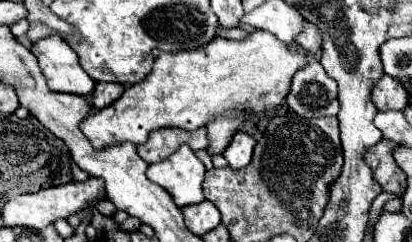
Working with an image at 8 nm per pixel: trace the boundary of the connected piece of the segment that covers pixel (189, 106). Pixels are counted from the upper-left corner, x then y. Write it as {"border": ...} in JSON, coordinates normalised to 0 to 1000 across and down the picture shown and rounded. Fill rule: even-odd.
{"border":[[[617,128],[592,169],[524,153],[515,178],[451,219],[379,202],[374,277],[354,326],[316,351],[282,426],[218,467],[194,508],[194,533],[228,616],[257,616],[286,591],[345,599],[364,541],[393,525],[471,541],[553,450],[631,467],[684,434],[704,376],[709,310],[738,260],[743,211],[704,211],[650,128]]]}

